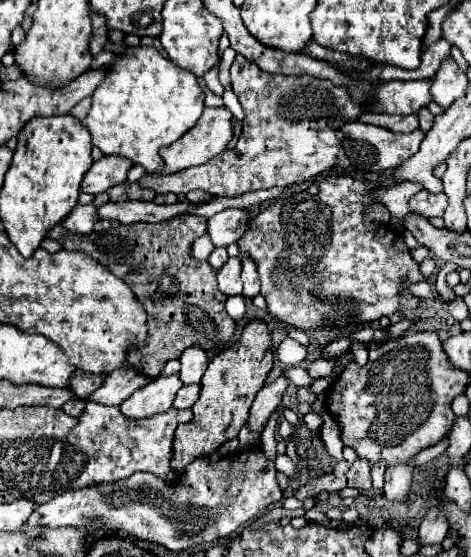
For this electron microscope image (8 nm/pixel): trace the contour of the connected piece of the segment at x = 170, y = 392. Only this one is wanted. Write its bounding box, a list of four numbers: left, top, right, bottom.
[119,374,183,418]

